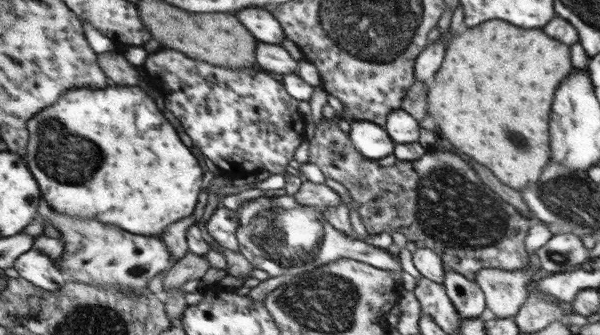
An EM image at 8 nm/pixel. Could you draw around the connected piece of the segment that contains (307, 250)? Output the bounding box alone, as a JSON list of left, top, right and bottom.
[235,191,401,277]

